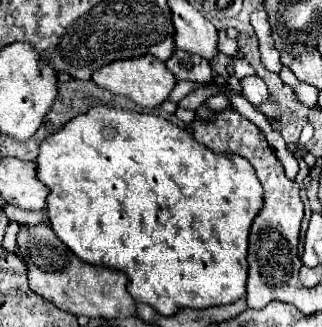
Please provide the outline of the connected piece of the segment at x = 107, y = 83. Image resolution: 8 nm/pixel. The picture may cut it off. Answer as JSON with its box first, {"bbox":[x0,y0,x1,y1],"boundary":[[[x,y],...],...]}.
{"bbox":[92,56,176,108],"boundary":[[[140,56],[140,58],[132,58],[132,60],[112,62],[104,68],[100,68],[100,72],[96,72],[96,76],[92,76],[92,80],[112,94],[128,96],[142,108],[160,106],[164,100],[168,100],[170,92],[176,86],[176,78],[172,76],[172,72],[168,72],[166,64],[162,60],[156,60],[154,56]]]}

